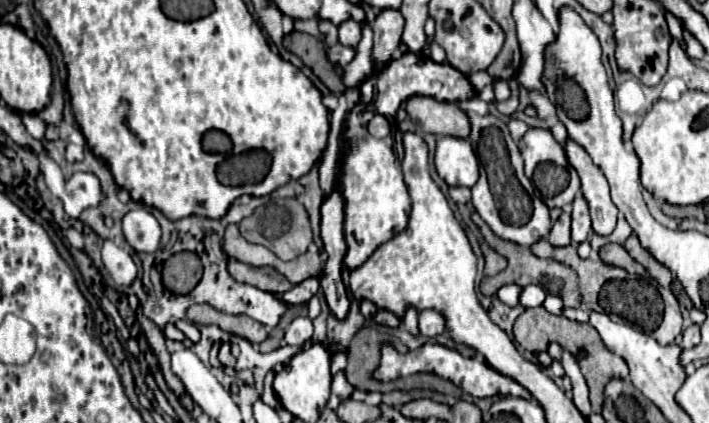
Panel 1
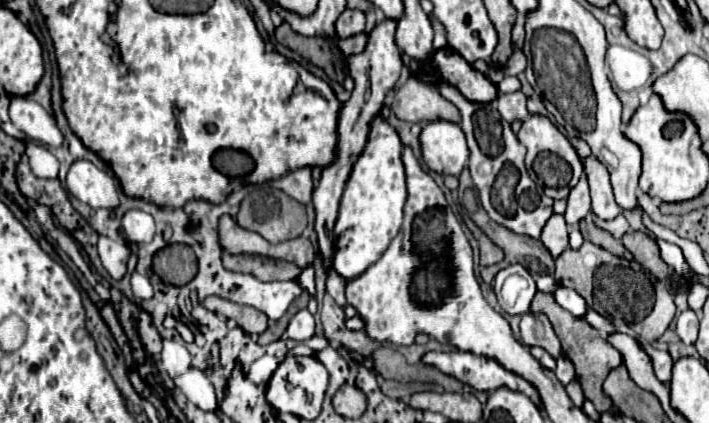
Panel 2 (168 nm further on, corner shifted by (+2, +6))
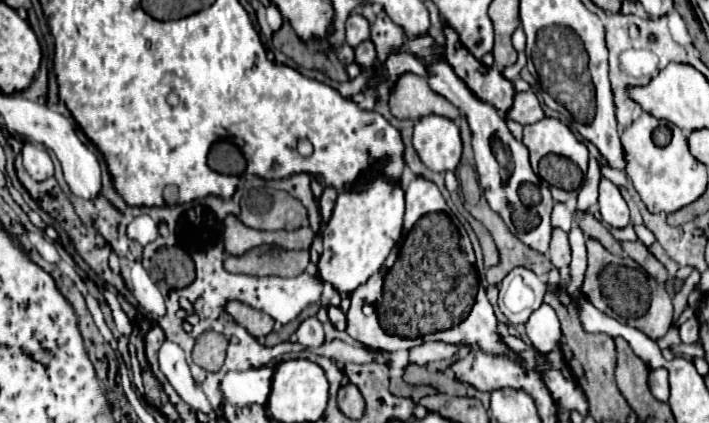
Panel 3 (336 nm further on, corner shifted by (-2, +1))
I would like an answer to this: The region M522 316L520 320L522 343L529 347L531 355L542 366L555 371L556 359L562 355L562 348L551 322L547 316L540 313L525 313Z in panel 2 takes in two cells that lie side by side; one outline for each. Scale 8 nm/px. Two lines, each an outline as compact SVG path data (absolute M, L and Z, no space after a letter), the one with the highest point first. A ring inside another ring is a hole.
M525 313L522 316L520 320L522 343L529 348L544 348L552 358L559 359L562 355L562 348L547 316L540 313Z
M530 347L531 355L533 355L539 363L548 368L549 370L555 371L556 359L552 358L544 348Z

